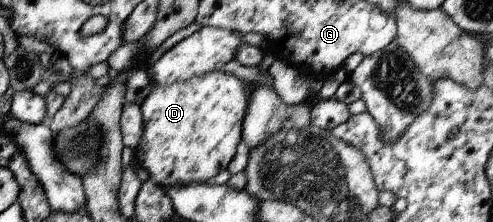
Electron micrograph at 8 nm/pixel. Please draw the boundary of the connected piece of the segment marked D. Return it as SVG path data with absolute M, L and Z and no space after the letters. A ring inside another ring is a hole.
M218 70L172 86L156 86L140 102L143 137L135 161L161 188L206 183L228 169L243 141L244 119L252 103L253 83Z

